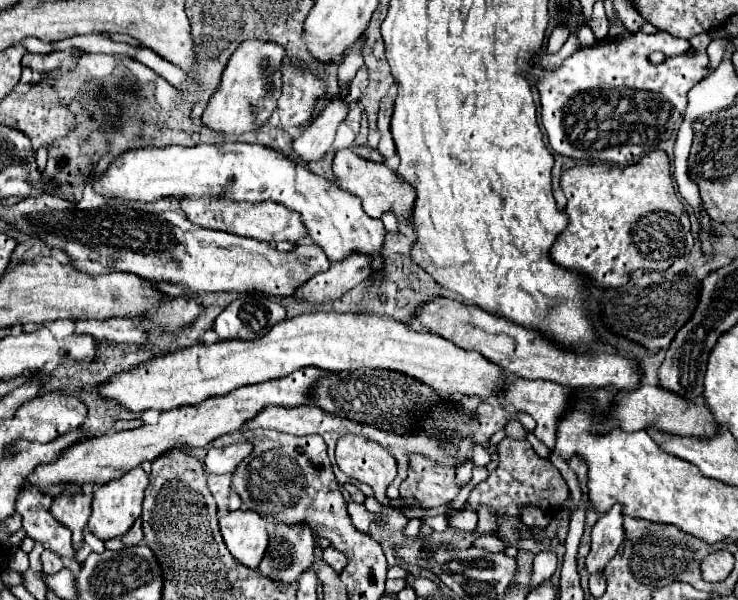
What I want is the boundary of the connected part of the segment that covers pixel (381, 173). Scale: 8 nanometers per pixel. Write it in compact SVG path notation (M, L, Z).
M341 149L341 151L337 151L335 161L333 161L333 173L339 181L339 187L343 187L345 191L349 191L361 199L363 211L369 217L381 219L383 213L391 211L391 213L395 213L397 221L409 223L413 207L415 207L415 189L409 183L405 183L403 179L399 179L399 175L395 171L391 171L387 165L365 161L361 157L357 157L351 149Z

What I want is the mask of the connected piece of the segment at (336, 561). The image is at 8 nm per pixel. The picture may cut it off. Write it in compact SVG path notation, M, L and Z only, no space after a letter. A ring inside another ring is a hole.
M327 547L325 551L323 551L323 559L337 571L337 573L341 573L343 571L343 567L347 565L347 559L345 559L345 555L341 553L341 551L337 551L335 547Z

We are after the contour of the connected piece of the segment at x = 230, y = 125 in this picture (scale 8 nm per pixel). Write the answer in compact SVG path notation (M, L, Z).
M247 41L241 43L235 53L231 55L217 91L207 103L203 113L203 125L213 133L227 133L227 135L243 135L247 131L255 131L267 123L271 113L277 107L277 99L281 95L281 61L283 61L283 47L275 47L275 43L263 41Z

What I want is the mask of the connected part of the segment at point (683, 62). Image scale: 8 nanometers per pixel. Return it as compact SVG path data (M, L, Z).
M659 31L657 35L635 33L613 41L603 39L591 47L577 49L575 55L565 59L555 71L531 67L529 73L539 79L537 89L541 95L541 123L547 129L549 145L551 149L555 149L555 153L573 159L603 159L625 165L635 163L637 159L641 159L643 153L657 149L661 141L667 141L671 137L675 121L683 115L687 107L689 89L705 79L711 67L705 51L685 51L681 55L667 57L661 65L653 65L649 61L649 53L653 51L649 43L661 43L663 37L663 31Z

